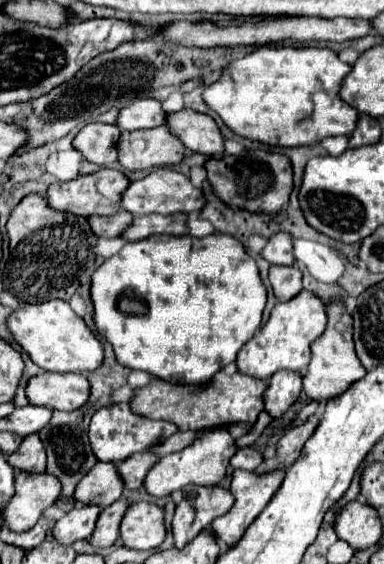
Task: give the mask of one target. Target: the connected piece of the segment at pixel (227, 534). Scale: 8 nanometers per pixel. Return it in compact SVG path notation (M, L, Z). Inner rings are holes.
M235 469L232 472L232 481L230 485L231 494L235 498L235 504L231 506L231 510L219 518L215 518L211 522L211 532L213 536L225 544L225 548L229 546L235 546L235 542L239 542L239 538L245 534L247 526L261 514L261 510L267 506L267 502L275 496L275 492L279 490L281 482L283 482L283 470L277 470L277 472L271 472L271 474L261 474L257 476L255 472L249 472L249 470ZM267 482L269 482L269 492L267 492Z

